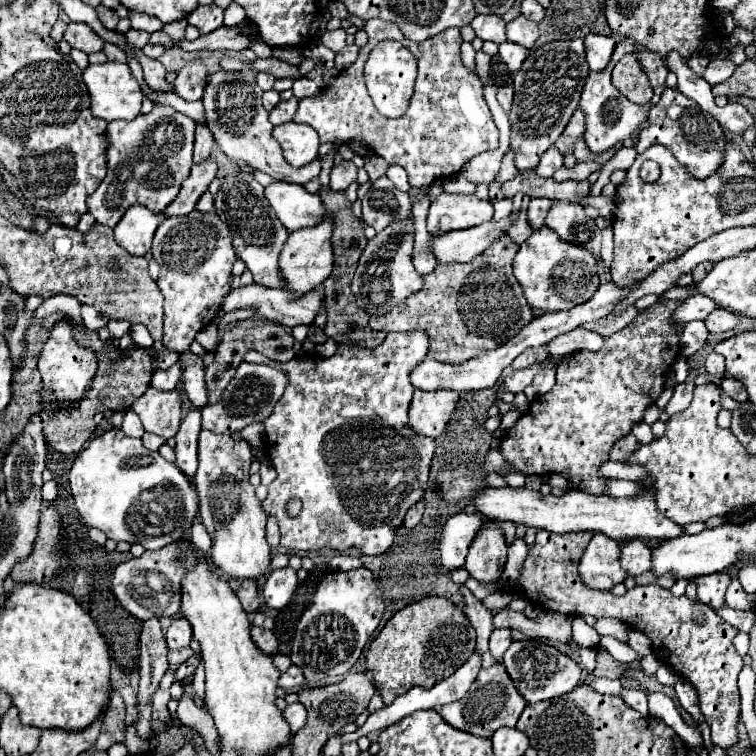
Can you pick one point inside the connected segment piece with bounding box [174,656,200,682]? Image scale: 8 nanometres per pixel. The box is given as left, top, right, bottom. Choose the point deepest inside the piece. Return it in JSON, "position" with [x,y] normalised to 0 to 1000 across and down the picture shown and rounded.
{"position":[247,885]}

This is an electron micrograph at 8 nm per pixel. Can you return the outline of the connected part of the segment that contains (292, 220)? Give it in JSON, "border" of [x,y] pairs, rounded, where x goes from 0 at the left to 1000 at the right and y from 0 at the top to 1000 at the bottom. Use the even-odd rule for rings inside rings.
{"border":[[[360,241],[349,251],[352,265],[368,283],[370,294],[381,302],[381,307],[389,307],[402,299],[415,299],[426,294],[429,275],[421,257],[405,254],[394,243],[381,241]]]}

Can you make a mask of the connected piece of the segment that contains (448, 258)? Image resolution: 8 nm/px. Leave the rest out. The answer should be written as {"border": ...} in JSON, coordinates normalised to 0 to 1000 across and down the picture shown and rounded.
{"border":[[[683,257],[677,262],[677,270],[680,270],[677,280],[661,294],[646,291],[622,304],[601,304],[595,310],[577,312],[571,317],[574,339],[582,347],[622,347],[627,339],[638,336],[646,325],[651,325],[651,320],[656,320],[661,312],[672,307],[672,302],[680,296],[688,280],[690,257]]]}

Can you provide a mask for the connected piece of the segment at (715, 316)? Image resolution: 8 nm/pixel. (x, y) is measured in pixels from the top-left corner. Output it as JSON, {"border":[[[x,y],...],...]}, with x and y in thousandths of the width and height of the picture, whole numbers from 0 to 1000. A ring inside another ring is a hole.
{"border":[[[950,407],[944,410],[934,423],[934,434],[939,442],[952,442],[952,439],[960,439],[960,437],[968,437],[974,429],[979,426],[979,418],[976,415],[968,415],[966,410],[958,410],[958,407]]]}

